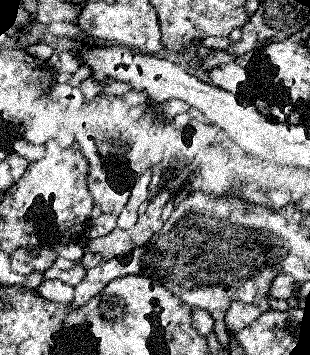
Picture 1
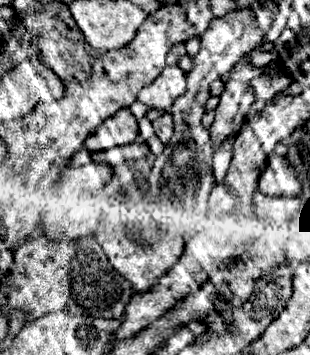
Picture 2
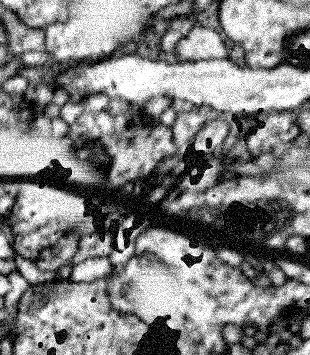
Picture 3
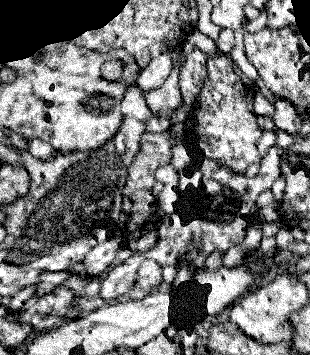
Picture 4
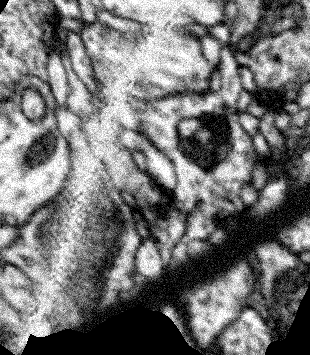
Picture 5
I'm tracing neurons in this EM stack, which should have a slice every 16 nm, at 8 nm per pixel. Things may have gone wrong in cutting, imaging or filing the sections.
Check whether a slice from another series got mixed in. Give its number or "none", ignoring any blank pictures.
2

